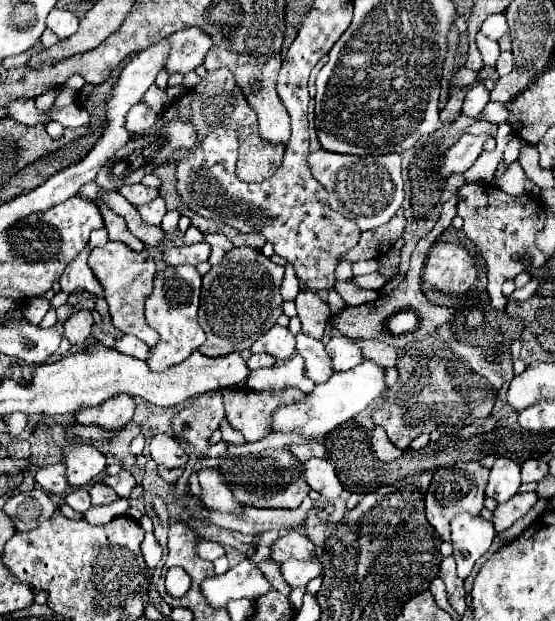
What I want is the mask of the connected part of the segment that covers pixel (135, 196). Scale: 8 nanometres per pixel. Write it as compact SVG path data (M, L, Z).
M132 184L132 186L120 186L118 192L132 204L132 206L142 206L148 204L158 196L156 188L148 188L144 184Z

